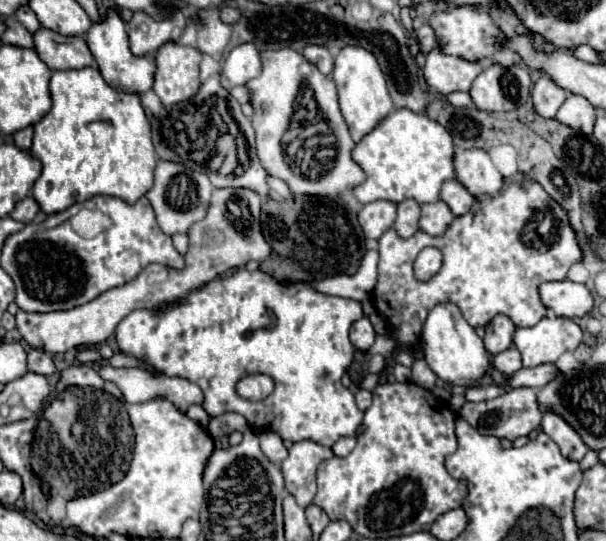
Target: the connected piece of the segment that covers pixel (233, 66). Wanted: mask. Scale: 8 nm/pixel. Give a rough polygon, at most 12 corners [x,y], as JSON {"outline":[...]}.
{"outline":[[243,44],[227,56],[221,72],[225,88],[259,76],[259,50]]}

